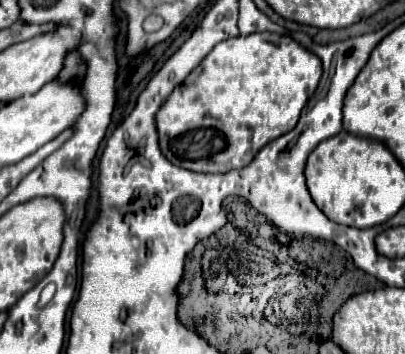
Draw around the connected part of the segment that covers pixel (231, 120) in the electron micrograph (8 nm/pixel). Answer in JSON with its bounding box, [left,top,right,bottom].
[156,33,322,173]

